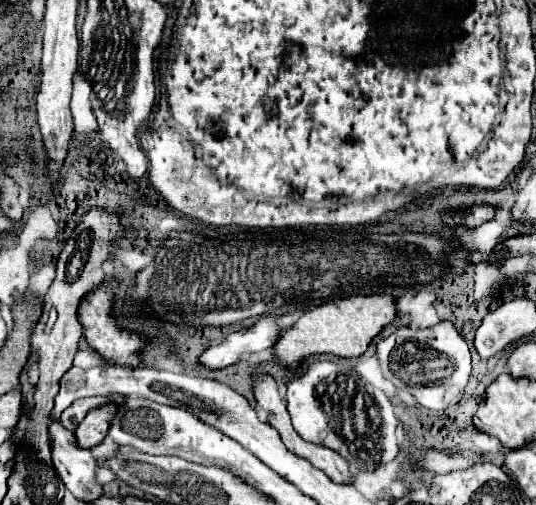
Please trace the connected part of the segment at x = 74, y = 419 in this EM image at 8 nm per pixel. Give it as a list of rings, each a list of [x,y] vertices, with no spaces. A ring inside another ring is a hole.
[[[89,397],[89,399],[79,399],[73,405],[69,405],[63,413],[61,413],[61,425],[69,431],[75,433],[77,425],[83,421],[83,417],[87,415],[89,409],[99,407],[99,403],[103,405],[107,401],[107,397]]]

